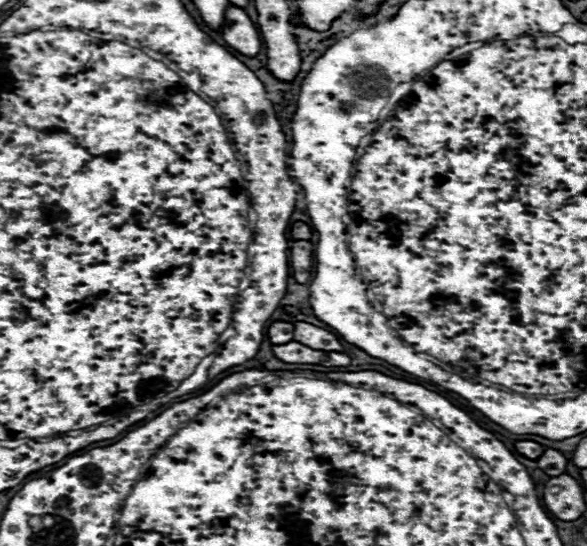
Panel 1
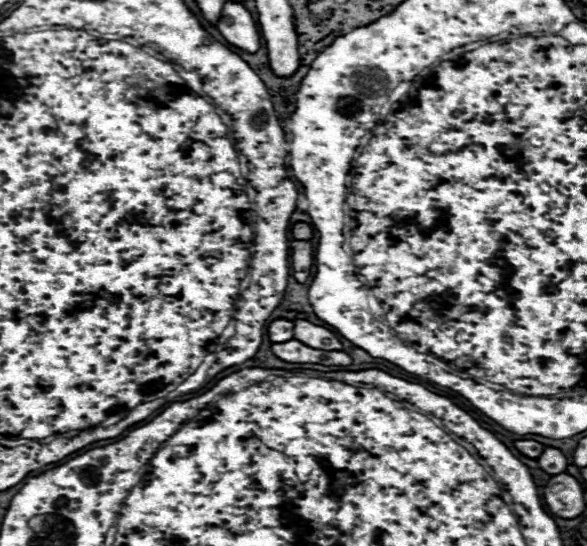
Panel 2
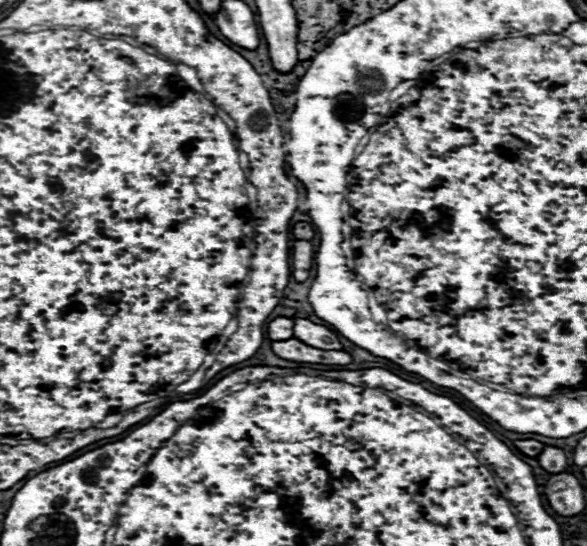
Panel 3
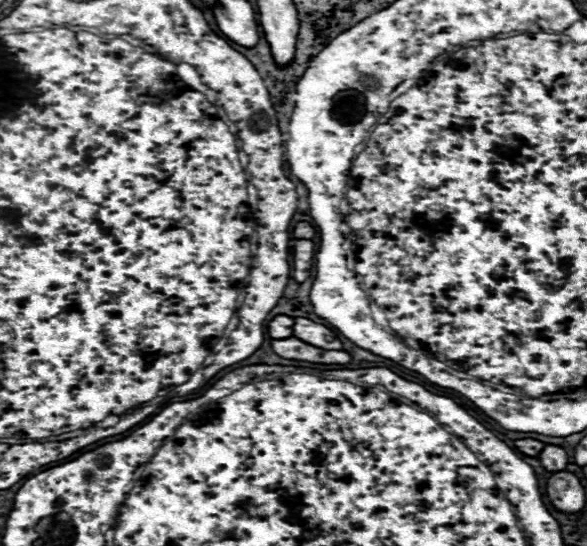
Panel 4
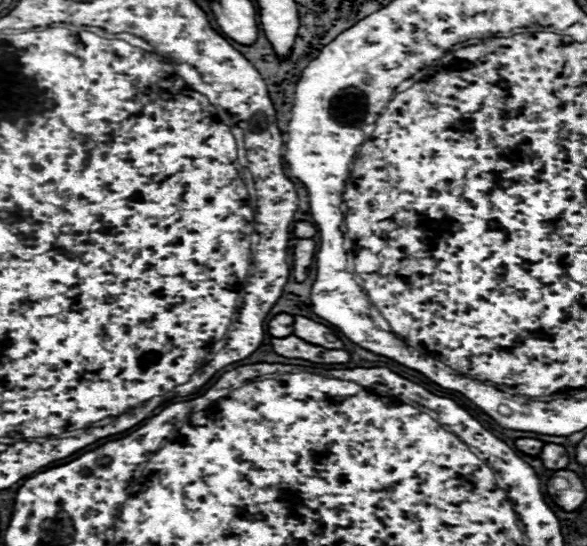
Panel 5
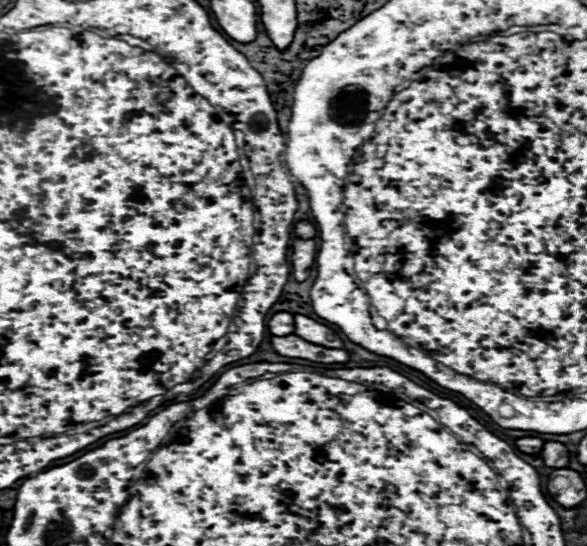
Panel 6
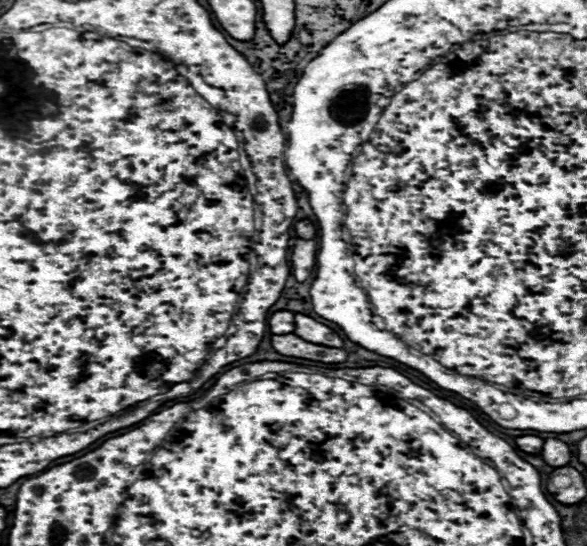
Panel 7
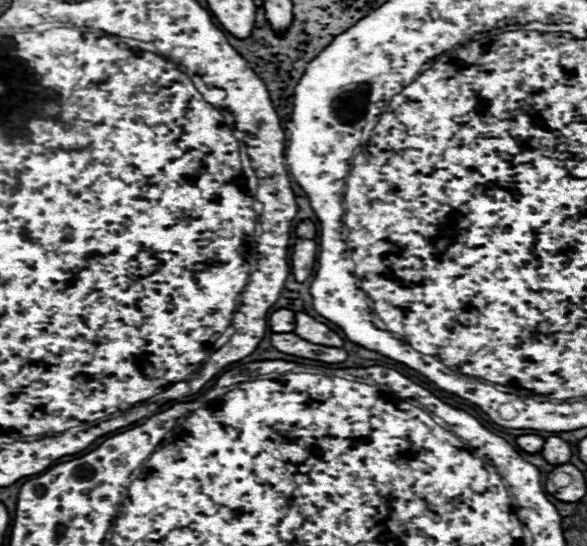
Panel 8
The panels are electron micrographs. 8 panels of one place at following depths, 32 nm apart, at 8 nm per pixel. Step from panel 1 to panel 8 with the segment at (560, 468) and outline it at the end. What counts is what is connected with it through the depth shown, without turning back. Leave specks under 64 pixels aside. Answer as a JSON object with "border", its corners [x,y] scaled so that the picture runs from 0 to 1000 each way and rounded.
{"border":[[[940,799],[940,802],[930,802],[930,813],[923,821],[923,839],[937,850],[961,850],[971,842],[971,813],[951,799]]]}

